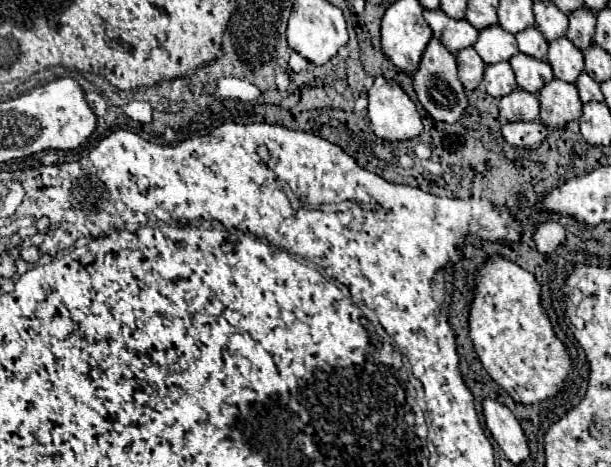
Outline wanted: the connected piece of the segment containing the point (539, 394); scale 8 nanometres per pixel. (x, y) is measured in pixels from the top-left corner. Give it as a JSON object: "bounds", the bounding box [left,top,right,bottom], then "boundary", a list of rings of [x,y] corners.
{"bounds":[469,256,573,404],"boundary":[[[501,256],[489,258],[487,266],[481,266],[477,272],[477,294],[469,312],[469,336],[483,368],[515,402],[537,404],[569,388],[569,374],[573,370],[571,356],[567,346],[555,336],[553,324],[545,314],[539,280],[531,272]]]}

